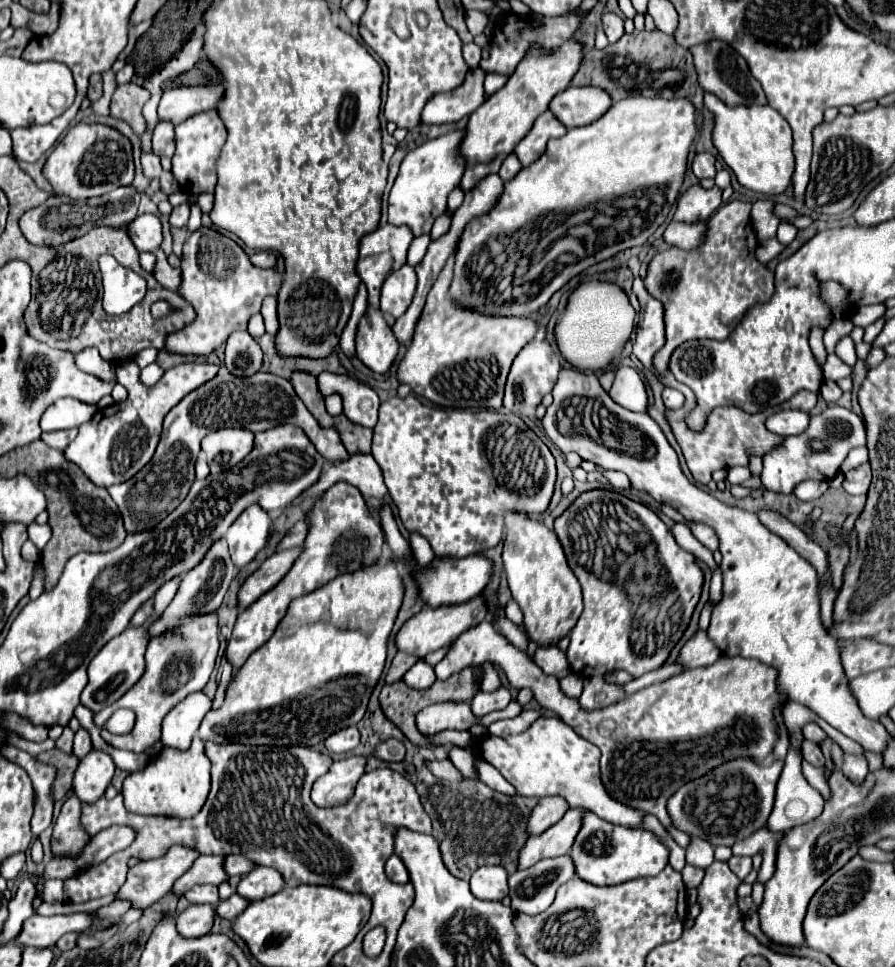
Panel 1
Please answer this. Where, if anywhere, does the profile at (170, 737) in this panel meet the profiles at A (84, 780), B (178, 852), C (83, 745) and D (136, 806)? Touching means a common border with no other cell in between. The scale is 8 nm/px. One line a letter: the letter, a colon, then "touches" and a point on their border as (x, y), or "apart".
A: apart
B: apart
C: apart
D: touches (179, 748)

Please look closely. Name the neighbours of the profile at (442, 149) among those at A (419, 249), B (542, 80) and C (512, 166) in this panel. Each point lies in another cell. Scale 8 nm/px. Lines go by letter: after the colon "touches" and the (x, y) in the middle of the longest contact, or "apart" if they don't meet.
A: touches (421, 234)
B: touches (459, 148)
C: apart

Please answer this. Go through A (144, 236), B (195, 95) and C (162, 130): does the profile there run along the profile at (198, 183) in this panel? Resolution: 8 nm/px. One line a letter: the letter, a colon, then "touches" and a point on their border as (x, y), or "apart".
A: apart
B: touches (195, 114)
C: touches (175, 141)

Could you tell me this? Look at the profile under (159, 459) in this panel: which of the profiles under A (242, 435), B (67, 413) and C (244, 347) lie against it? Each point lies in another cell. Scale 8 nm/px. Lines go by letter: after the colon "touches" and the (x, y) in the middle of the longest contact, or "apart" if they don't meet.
A: touches (223, 428)
B: apart
C: touches (242, 376)

